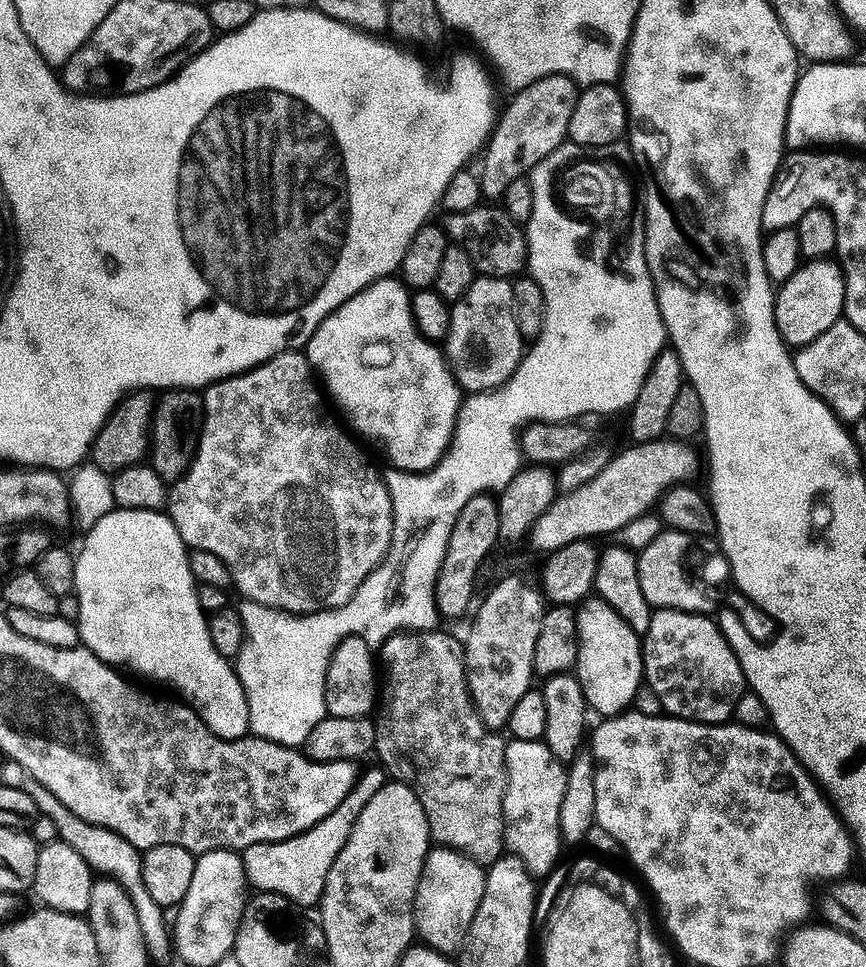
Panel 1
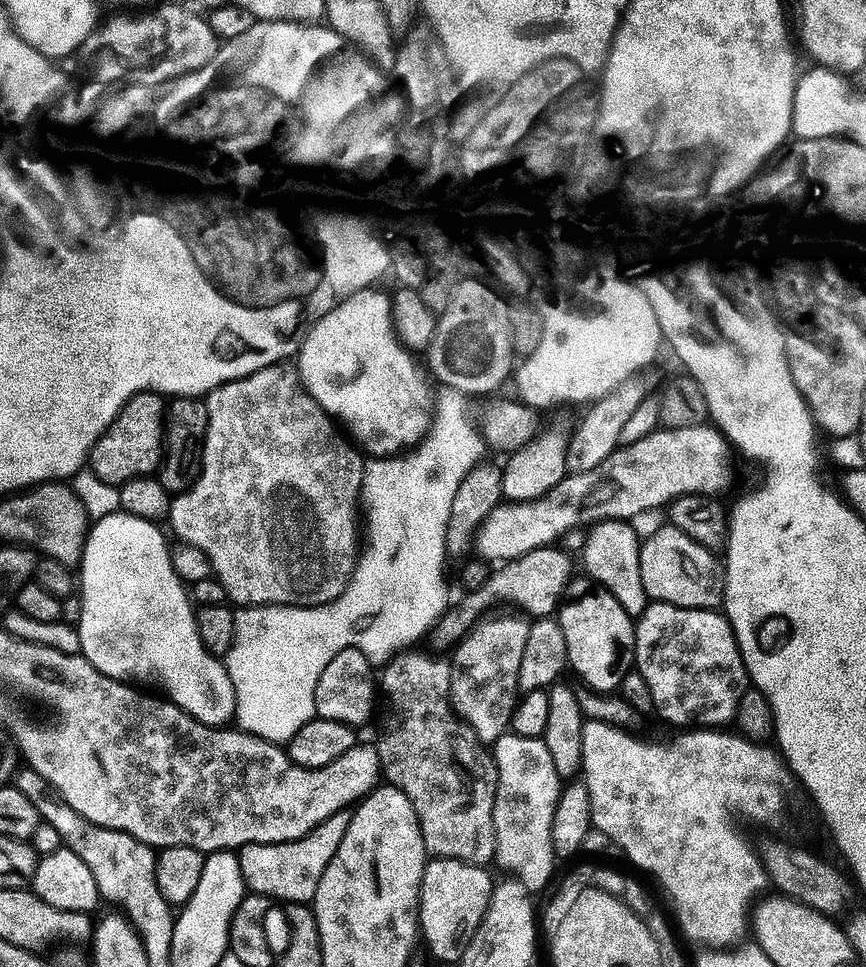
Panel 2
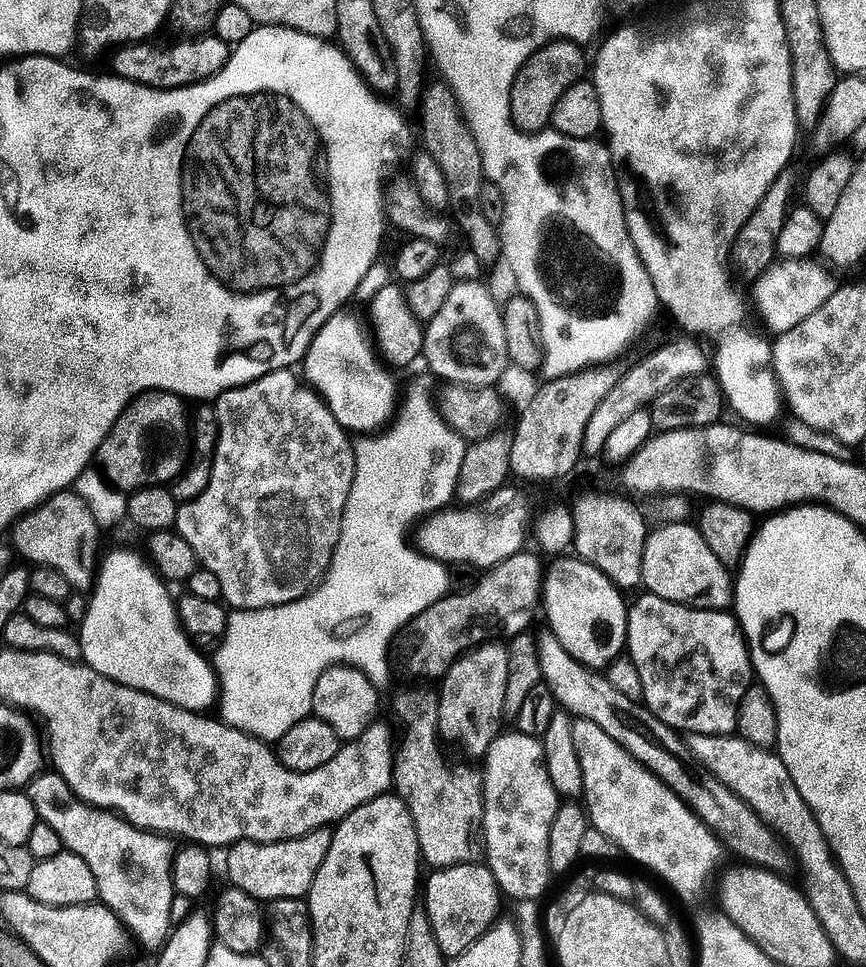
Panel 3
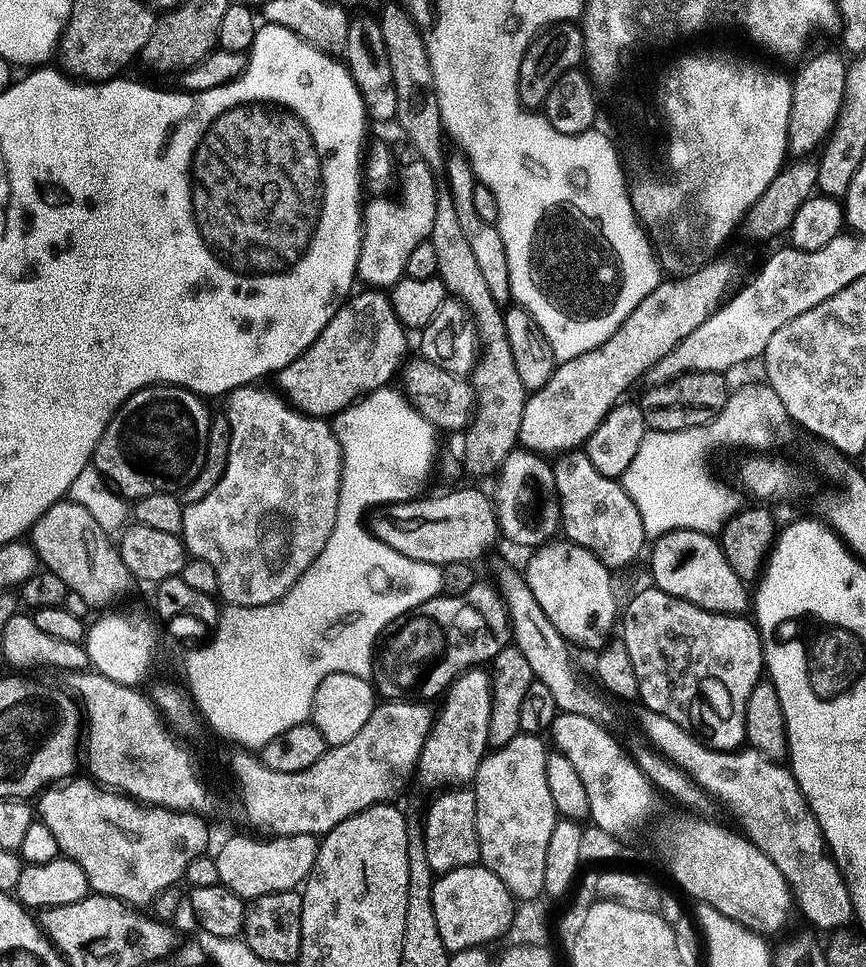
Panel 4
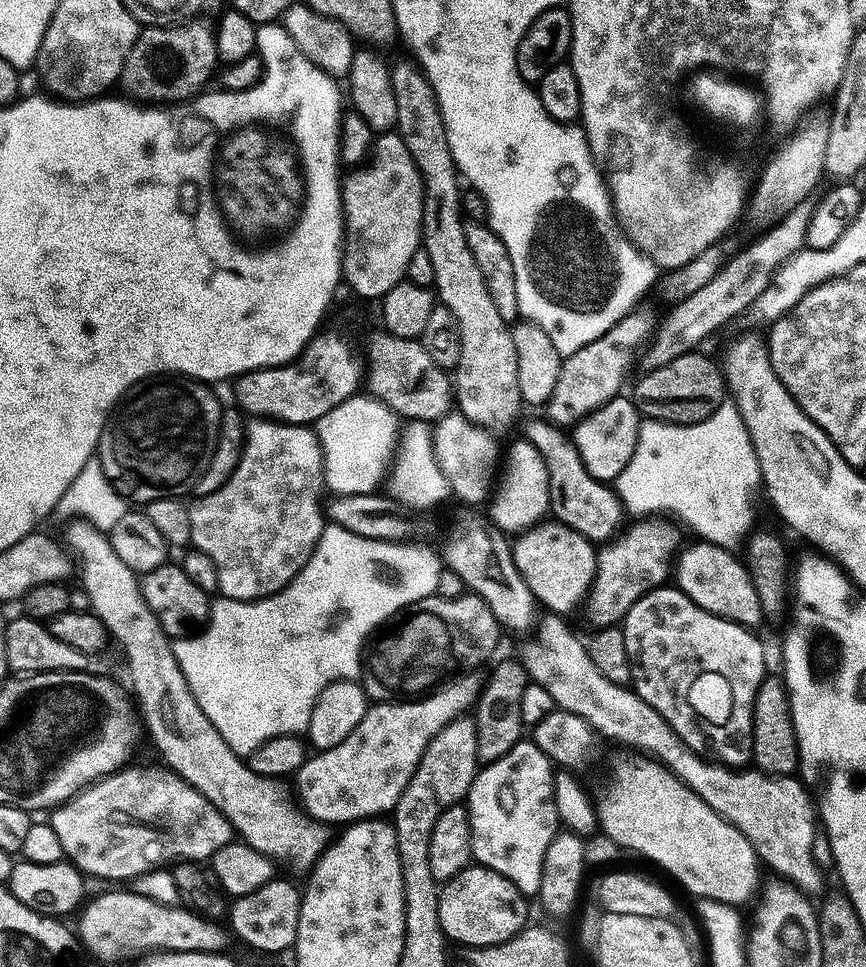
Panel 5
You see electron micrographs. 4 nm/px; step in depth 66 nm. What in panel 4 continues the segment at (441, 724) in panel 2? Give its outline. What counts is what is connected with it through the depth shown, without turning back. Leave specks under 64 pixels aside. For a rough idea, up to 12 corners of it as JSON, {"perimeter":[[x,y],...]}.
{"perimeter":[[448,790],[422,835],[437,877],[481,863],[475,791]]}

